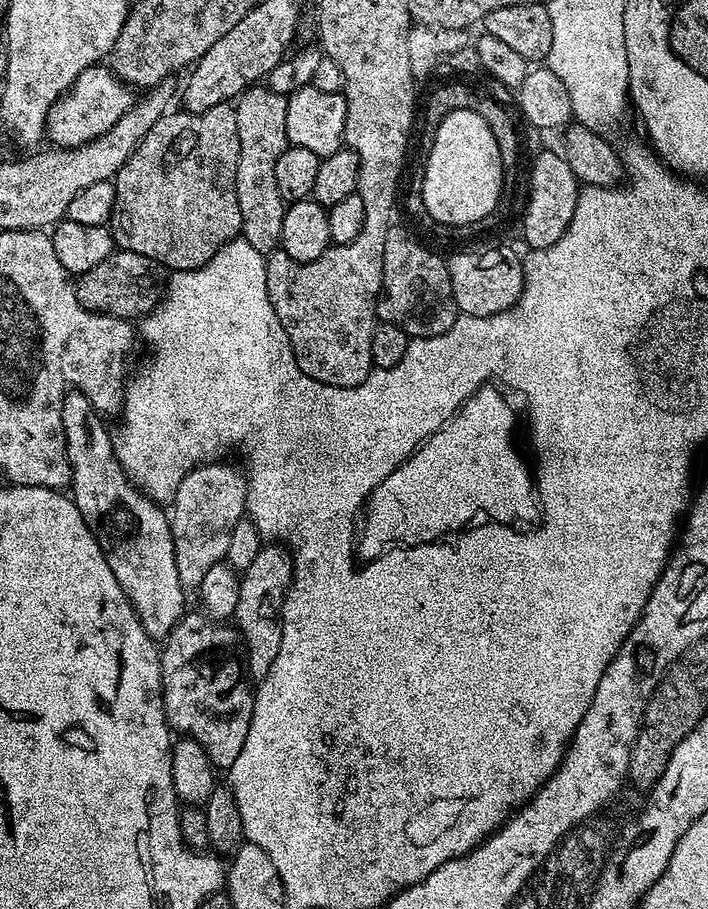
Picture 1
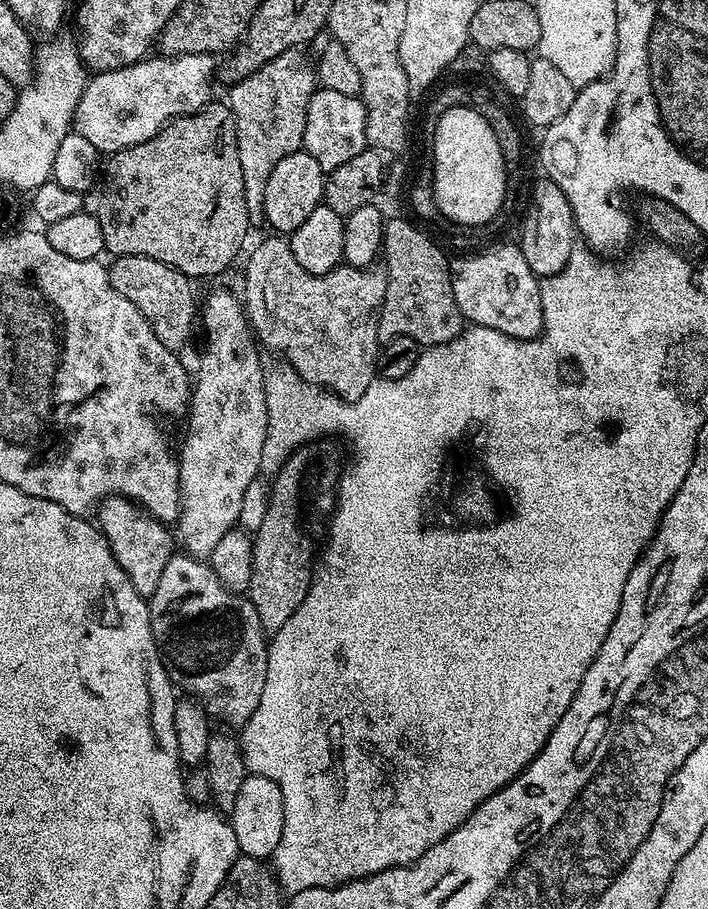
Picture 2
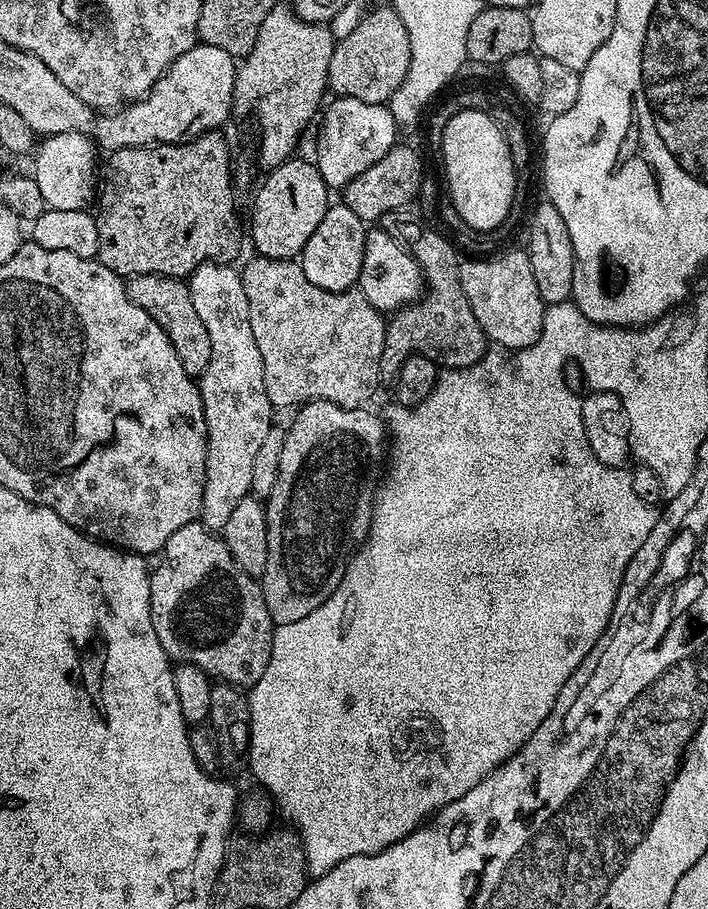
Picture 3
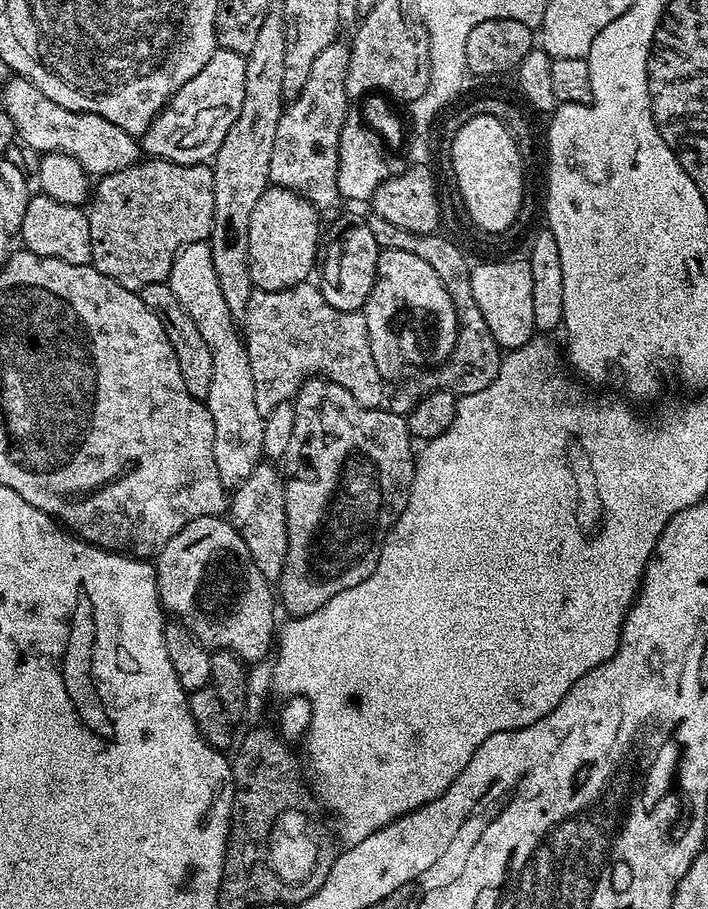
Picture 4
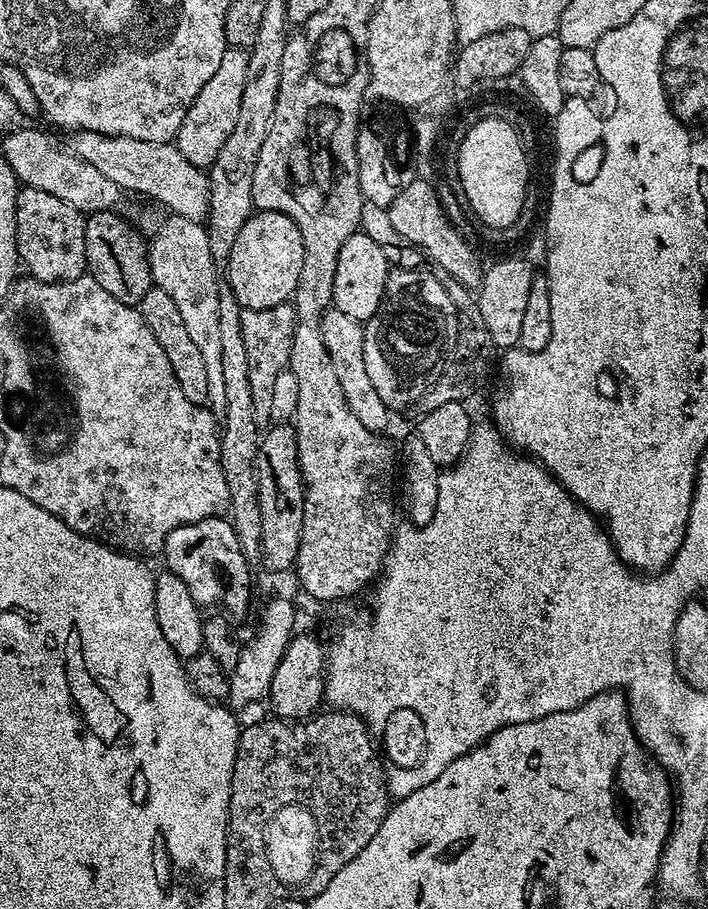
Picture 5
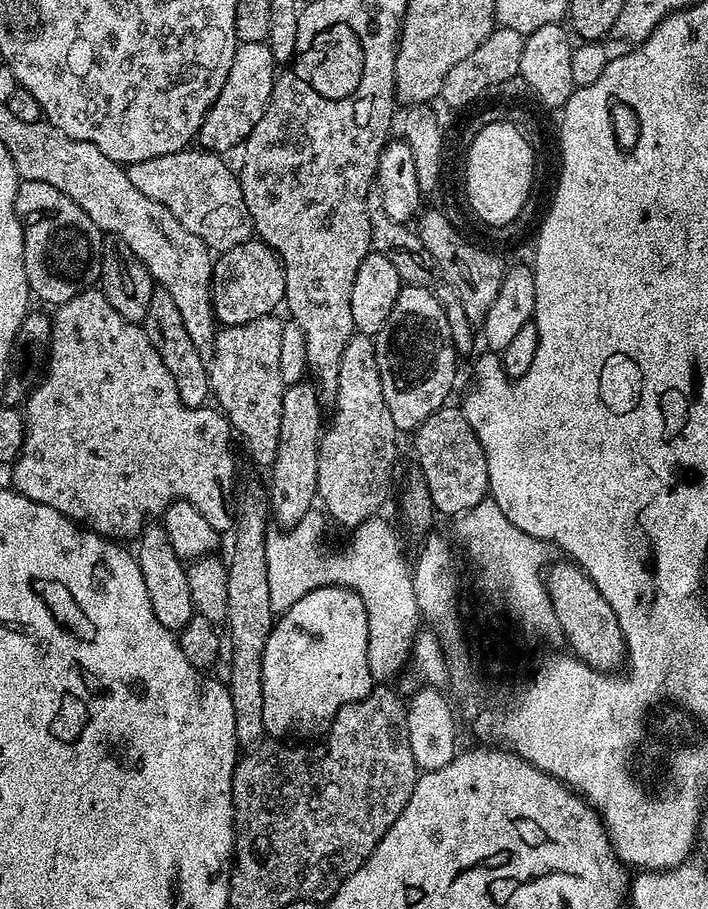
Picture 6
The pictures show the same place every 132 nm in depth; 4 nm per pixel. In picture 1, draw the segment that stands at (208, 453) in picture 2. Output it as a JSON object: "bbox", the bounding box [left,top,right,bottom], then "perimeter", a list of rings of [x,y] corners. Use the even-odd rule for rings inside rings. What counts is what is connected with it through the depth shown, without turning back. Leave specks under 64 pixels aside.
{"bbox":[170,462,248,590],"perimeter":[[[228,462],[201,464],[186,476],[170,501],[170,521],[178,578],[185,590],[199,589],[210,566],[221,563],[229,549],[235,524],[245,519],[248,507],[248,478]]]}

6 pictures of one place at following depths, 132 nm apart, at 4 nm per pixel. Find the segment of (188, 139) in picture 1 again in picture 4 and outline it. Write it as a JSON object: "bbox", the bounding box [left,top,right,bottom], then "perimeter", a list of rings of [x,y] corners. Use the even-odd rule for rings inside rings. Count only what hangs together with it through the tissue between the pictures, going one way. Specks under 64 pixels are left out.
{"bbox":[86,158,214,292],"perimeter":[[[144,158],[129,168],[99,177],[86,211],[90,222],[92,267],[106,274],[106,278],[114,278],[114,282],[126,286],[126,290],[139,292],[151,284],[165,283],[177,254],[187,244],[199,244],[211,237],[214,226],[214,174],[207,163],[179,164]]]}

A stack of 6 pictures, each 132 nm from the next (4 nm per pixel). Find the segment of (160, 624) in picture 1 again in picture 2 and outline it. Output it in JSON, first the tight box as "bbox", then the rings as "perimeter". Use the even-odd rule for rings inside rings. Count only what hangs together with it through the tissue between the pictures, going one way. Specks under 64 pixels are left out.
{"bbox":[96,496,174,598],"perimeter":[[[110,496],[105,499],[97,509],[96,522],[107,539],[115,561],[118,562],[122,570],[126,571],[127,577],[130,578],[135,590],[139,592],[140,596],[150,598],[154,590],[157,589],[158,581],[166,568],[166,562],[169,561],[174,552],[174,540],[173,537],[171,540],[168,534],[169,529],[161,524],[159,520],[153,519],[152,516],[144,512],[139,505],[132,503],[131,500],[127,500],[123,496]]]}

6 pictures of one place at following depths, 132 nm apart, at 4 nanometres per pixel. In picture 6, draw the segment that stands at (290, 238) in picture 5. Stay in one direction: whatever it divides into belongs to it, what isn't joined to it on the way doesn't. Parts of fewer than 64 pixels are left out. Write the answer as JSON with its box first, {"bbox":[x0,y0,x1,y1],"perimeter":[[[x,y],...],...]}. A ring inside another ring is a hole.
{"bbox":[212,238,284,327],"perimeter":[[[253,238],[219,253],[212,265],[212,309],[223,327],[242,326],[242,322],[254,322],[254,318],[273,315],[276,307],[284,304],[284,267],[280,258],[259,238]]]}

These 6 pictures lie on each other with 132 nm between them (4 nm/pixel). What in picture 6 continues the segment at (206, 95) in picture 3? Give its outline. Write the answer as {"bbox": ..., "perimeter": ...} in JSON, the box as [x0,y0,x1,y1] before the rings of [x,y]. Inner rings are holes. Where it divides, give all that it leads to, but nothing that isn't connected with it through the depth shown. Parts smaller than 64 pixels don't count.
{"bbox":[199,42,278,154],"perimeter":[[[267,42],[237,43],[234,62],[230,62],[230,74],[226,74],[226,82],[200,127],[199,147],[217,154],[228,154],[231,148],[239,149],[250,130],[258,126],[258,118],[262,118],[266,102],[270,102],[277,75],[278,65]]]}

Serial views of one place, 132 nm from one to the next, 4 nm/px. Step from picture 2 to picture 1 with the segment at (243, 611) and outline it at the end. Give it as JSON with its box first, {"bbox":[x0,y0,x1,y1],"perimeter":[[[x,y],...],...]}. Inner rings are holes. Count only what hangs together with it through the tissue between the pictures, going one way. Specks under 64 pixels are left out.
{"bbox":[160,611,256,770],"perimeter":[[[195,611],[181,617],[160,648],[164,716],[169,729],[177,728],[181,737],[198,742],[206,750],[213,769],[226,770],[234,766],[250,730],[256,701],[254,684],[242,659],[239,631],[231,623]]]}

